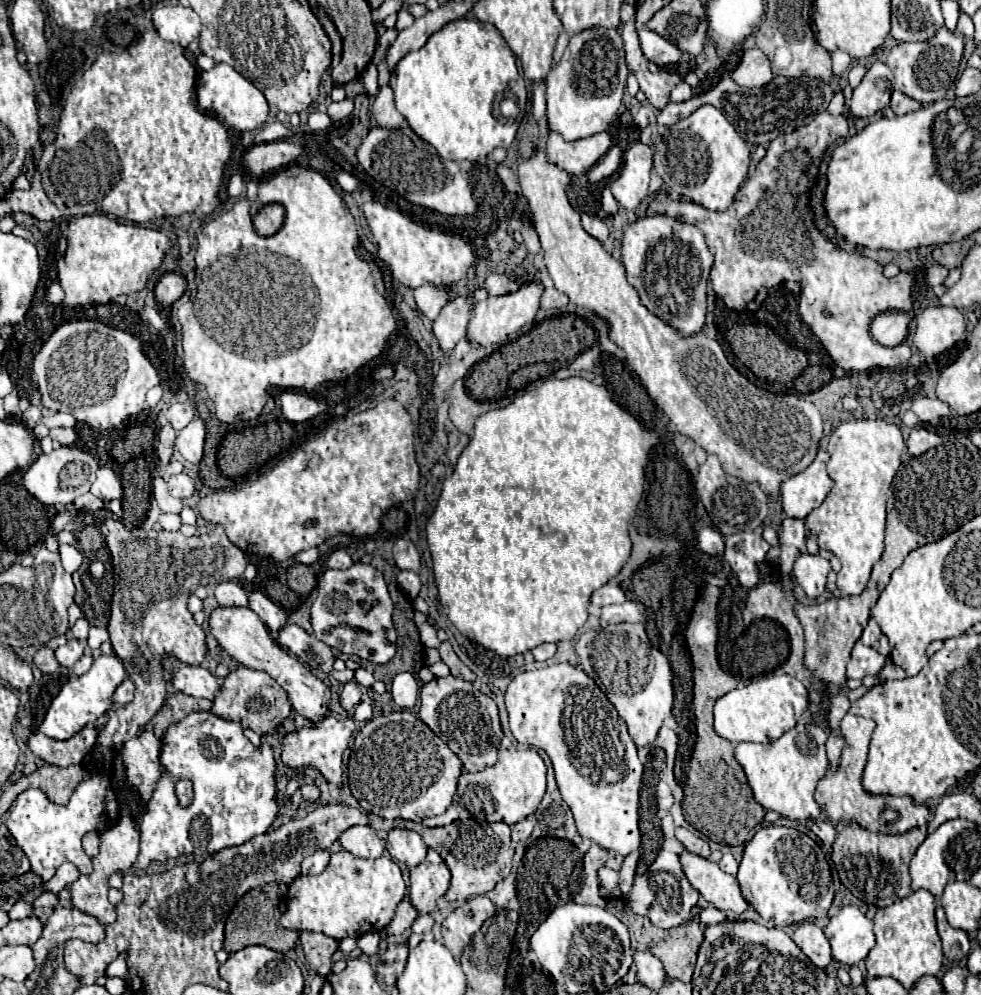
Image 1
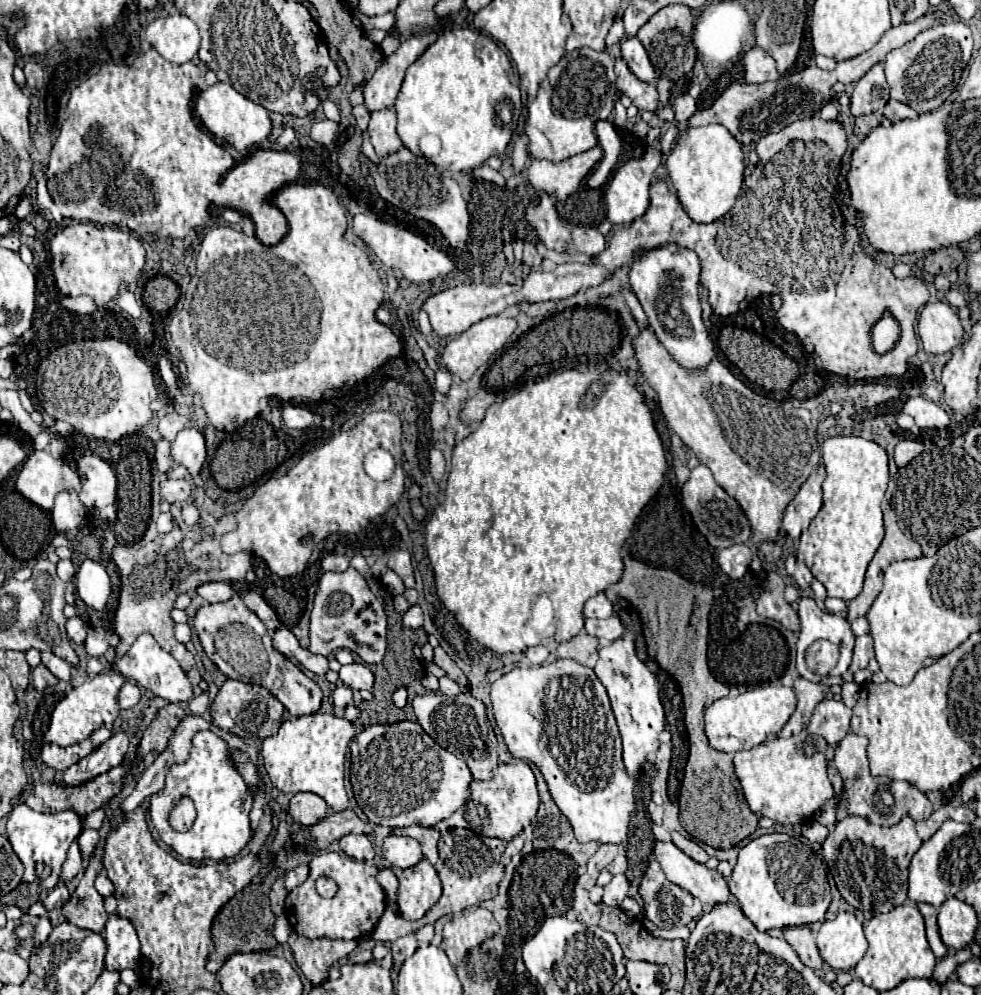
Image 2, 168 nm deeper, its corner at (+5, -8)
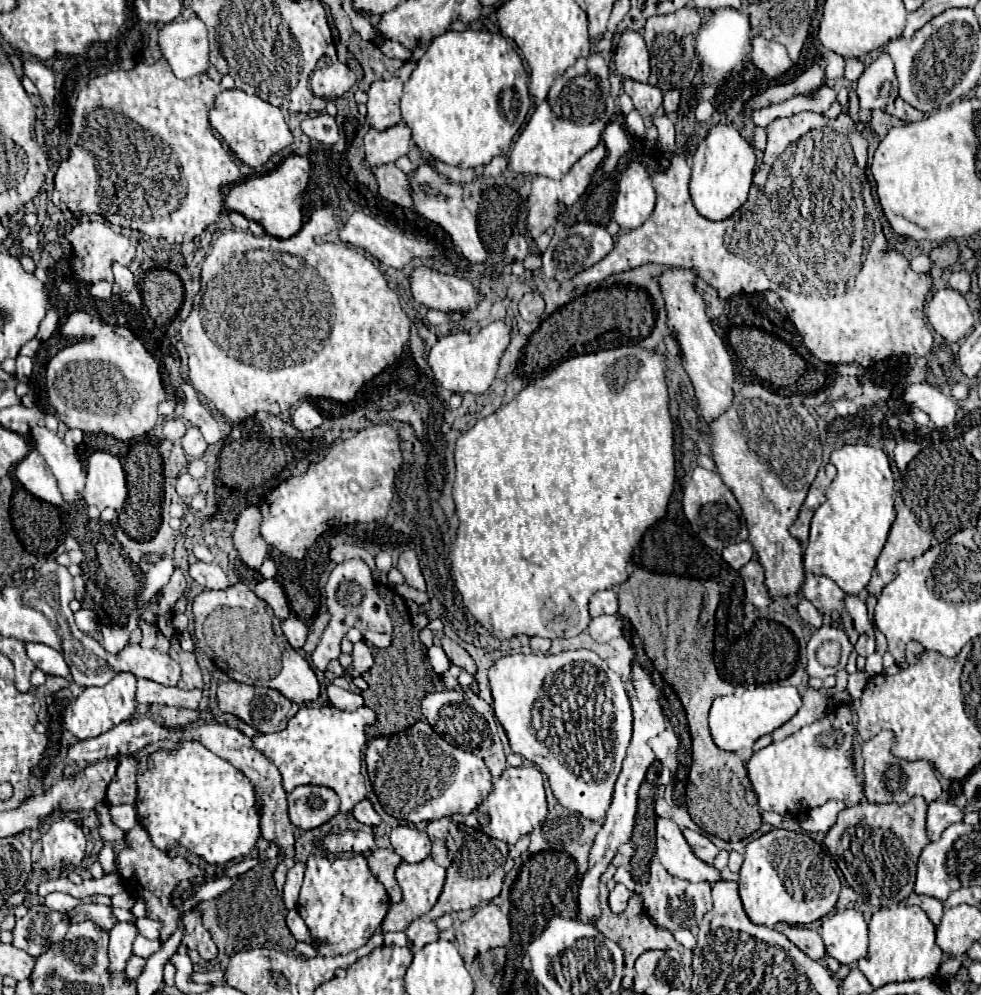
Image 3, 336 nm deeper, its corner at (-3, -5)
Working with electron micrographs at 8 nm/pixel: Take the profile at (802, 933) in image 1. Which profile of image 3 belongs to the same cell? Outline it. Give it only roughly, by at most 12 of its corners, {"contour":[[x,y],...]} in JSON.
{"contour":[[788,925],[782,933],[810,959],[820,961],[826,949],[818,931]]}

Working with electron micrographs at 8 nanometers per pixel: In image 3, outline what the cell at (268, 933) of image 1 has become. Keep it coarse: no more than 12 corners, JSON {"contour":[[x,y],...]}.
{"contour":[[274,861],[240,875],[196,907],[218,947],[242,949],[296,939],[274,887]]}

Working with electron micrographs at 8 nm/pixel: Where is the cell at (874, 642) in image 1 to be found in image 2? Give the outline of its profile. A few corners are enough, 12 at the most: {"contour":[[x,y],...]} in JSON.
{"contour":[[870,634],[858,636],[852,664],[842,677],[853,681],[856,670],[866,668],[874,656]]}

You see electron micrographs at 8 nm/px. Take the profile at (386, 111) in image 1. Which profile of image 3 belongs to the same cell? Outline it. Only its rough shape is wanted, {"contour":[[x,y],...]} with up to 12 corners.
{"contour":[[404,123],[364,135],[370,167],[392,163],[412,141]]}

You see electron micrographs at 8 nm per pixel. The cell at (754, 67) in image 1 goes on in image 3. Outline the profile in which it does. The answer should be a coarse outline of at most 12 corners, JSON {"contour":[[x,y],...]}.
{"contour":[[762,35],[752,41],[752,63],[768,77],[792,67],[786,47]]}

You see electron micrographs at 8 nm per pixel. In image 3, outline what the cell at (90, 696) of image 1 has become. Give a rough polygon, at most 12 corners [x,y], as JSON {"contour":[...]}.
{"contour":[[118,673],[68,707],[66,729],[98,737],[136,711],[136,677]]}

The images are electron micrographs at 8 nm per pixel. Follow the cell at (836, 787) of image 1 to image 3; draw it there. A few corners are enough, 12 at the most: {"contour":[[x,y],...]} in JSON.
{"contour":[[894,733],[862,745],[870,803],[940,797],[932,763],[892,755]]}

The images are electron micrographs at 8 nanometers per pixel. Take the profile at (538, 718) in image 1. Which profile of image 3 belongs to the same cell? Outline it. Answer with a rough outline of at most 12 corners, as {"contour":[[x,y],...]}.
{"contour":[[594,651],[504,655],[510,749],[602,823],[632,737]]}

